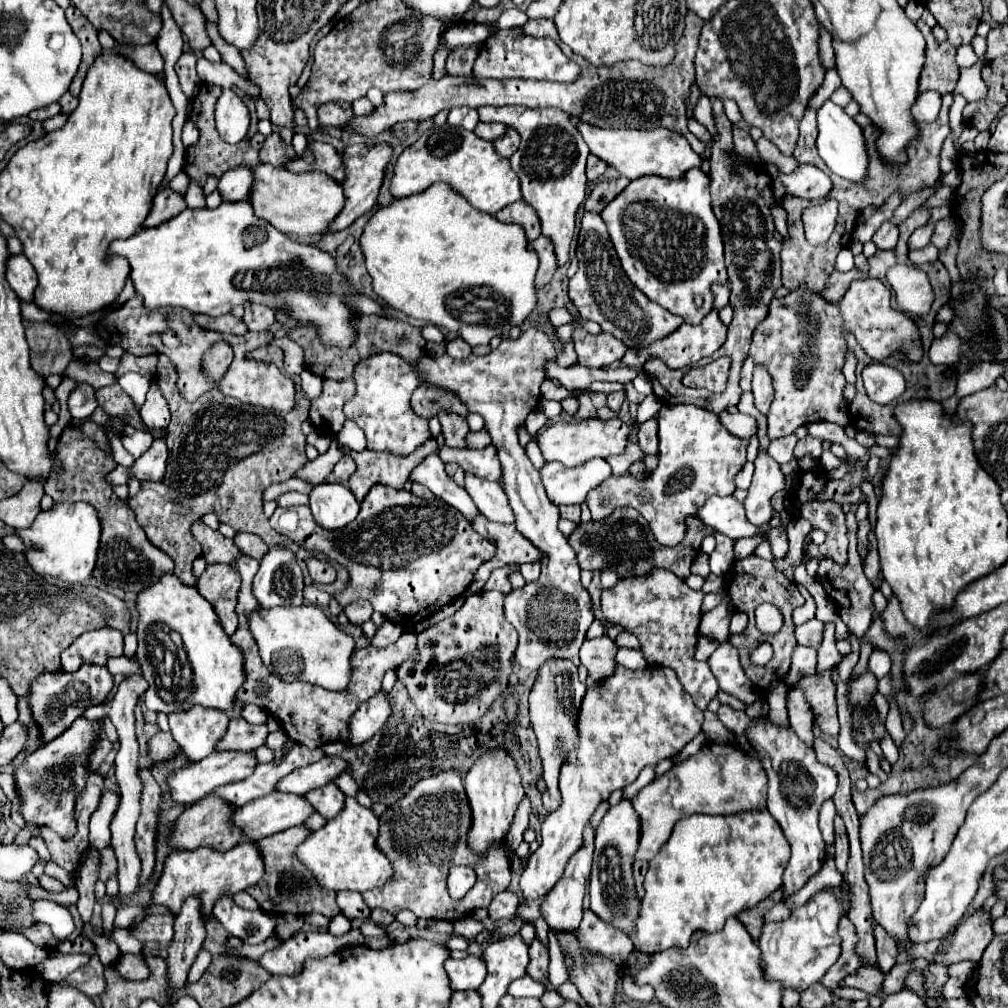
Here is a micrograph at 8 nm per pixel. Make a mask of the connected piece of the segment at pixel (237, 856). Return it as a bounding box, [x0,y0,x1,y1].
[153,840,263,914]

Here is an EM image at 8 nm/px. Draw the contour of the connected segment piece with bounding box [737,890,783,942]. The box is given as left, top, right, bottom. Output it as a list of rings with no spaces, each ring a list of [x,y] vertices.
[[[775,890],[771,896],[767,896],[763,902],[759,902],[759,906],[753,906],[751,910],[745,910],[737,916],[737,920],[747,928],[747,932],[751,934],[751,938],[757,942],[761,936],[761,928],[763,928],[763,916],[767,910],[771,910],[779,900],[783,898],[781,890]]]

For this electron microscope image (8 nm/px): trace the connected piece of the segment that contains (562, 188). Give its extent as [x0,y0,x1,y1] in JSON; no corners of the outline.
[479,106,589,266]

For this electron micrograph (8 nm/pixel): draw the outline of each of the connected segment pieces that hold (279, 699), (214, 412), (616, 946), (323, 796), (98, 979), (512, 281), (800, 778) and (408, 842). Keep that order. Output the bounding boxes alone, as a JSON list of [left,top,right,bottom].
[[229,554,417,748],[127,354,309,586],[577,910,633,964],[303,784,343,818],[56,936,105,998],[361,182,537,346],[745,716,837,894],[363,770,511,922]]

